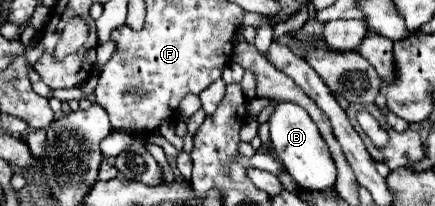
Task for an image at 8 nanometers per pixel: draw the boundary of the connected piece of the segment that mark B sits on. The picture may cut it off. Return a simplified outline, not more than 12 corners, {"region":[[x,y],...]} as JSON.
{"region":[[278,102],[270,138],[306,190],[336,184],[336,164],[308,112]]}

